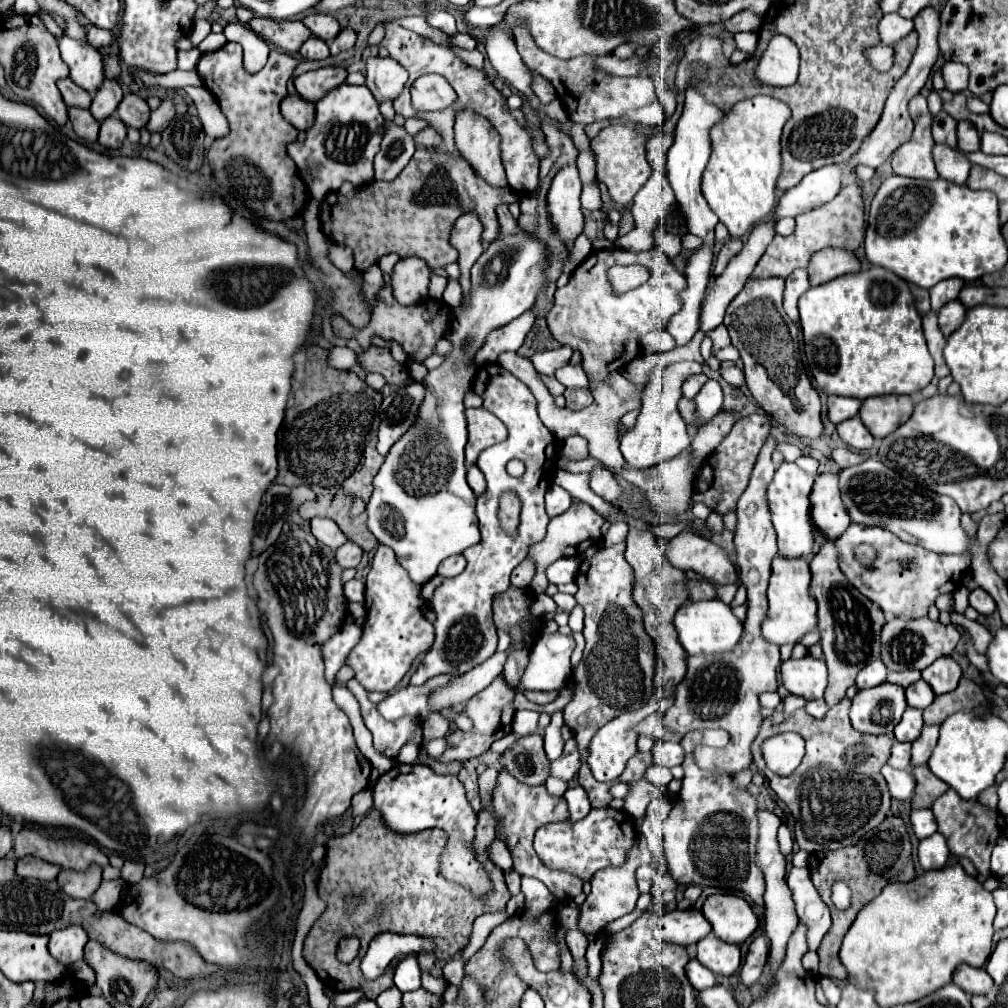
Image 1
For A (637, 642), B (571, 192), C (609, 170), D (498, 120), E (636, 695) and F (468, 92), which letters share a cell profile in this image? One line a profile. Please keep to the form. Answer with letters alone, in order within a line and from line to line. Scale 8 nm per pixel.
A E
B
C
D F

